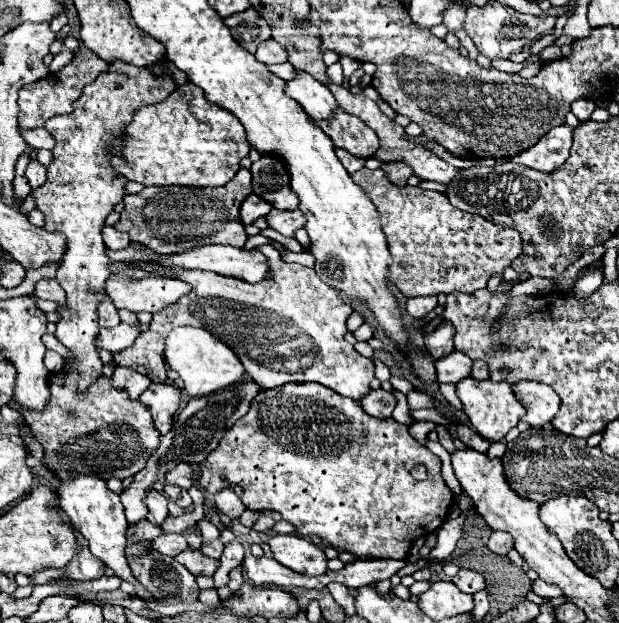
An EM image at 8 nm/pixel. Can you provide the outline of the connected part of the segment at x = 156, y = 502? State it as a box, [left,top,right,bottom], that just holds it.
[144,490,168,528]

